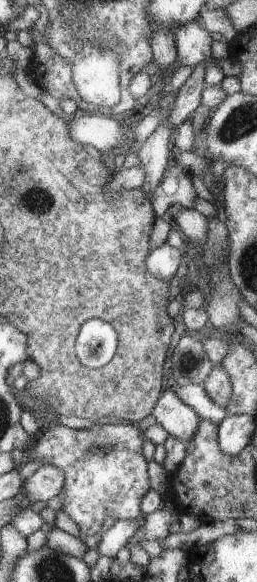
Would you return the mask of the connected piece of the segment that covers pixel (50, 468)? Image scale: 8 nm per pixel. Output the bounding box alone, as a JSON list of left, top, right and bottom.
[24,464,64,501]

